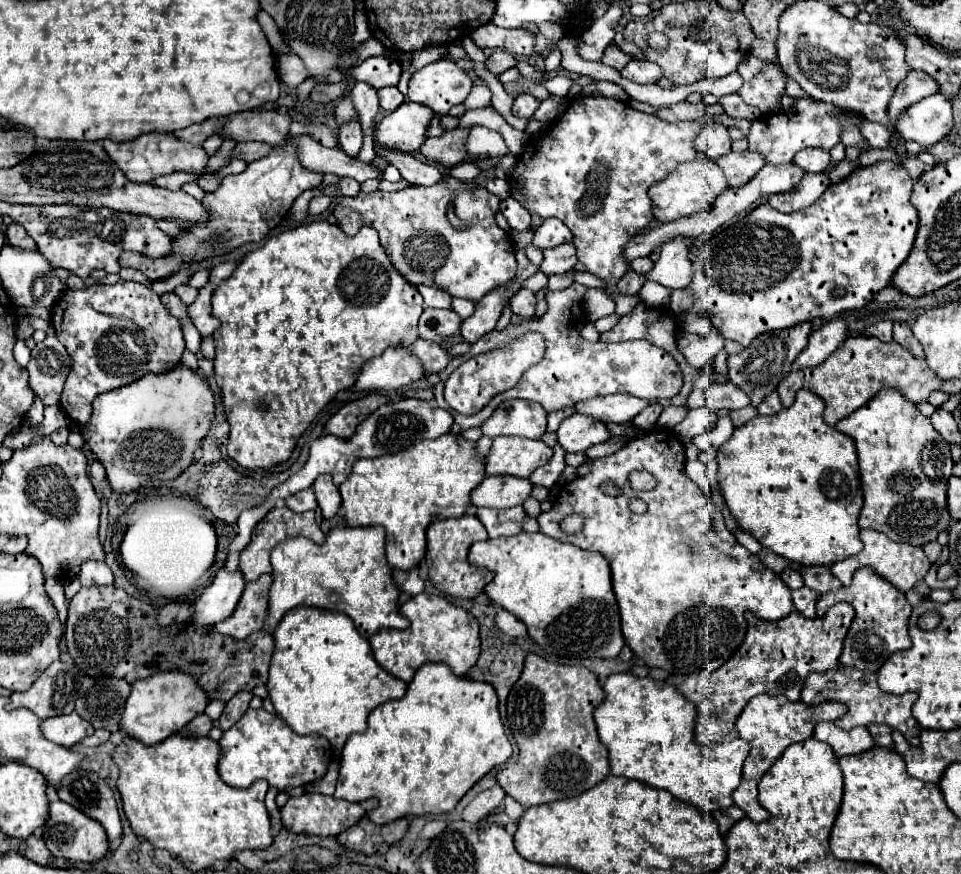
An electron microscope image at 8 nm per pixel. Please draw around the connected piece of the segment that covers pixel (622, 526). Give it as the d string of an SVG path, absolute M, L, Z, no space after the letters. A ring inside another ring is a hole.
M671 431L643 435L635 441L629 441L621 451L601 459L589 459L587 463L591 467L589 473L565 485L559 497L555 499L553 509L541 513L537 521L541 533L565 543L573 543L585 551L599 551L609 561L625 643L631 647L631 651L635 651L637 657L645 661L647 667L661 667L675 675L689 675L703 669L717 671L725 661L735 655L737 647L745 637L745 611L755 613L759 619L777 621L795 609L791 601L791 589L781 581L777 573L767 569L757 555L737 543L735 535L731 535L723 527L721 515L713 511L717 507L707 501L705 491L687 477L685 449ZM635 469L645 469L653 473L659 485L647 493L633 491L629 485L629 473ZM607 481L615 483L621 489L617 497L601 493L601 485L605 485ZM631 497L643 499L649 509L643 515L633 515L627 507L627 501ZM571 513L579 513L585 519L583 529L579 533L565 533L559 527L559 523Z

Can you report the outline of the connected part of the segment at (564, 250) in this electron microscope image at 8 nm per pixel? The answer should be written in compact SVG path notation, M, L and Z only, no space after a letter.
M559 245L557 249L545 249L543 251L545 259L541 263L541 271L551 277L551 275L563 275L569 269L575 267L577 255L573 245Z

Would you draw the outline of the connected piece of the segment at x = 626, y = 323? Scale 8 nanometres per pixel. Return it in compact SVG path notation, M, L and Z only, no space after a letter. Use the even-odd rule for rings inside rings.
M639 303L637 309L633 309L631 313L623 315L623 317L619 319L619 323L617 323L611 331L607 331L607 333L601 335L601 339L607 341L607 343L617 343L617 341L627 341L627 339L645 339L645 341L655 343L657 347L665 349L665 351L679 363L681 373L683 373L683 389L681 389L681 393L675 395L673 399L667 399L667 401L663 403L665 407L667 407L667 405L685 405L687 395L691 393L693 383L695 383L695 371L693 371L691 365L685 361L683 353L677 349L677 329L679 329L677 317L671 313L671 309L667 309L667 311L665 311L665 309L653 309L653 307L647 307L645 303ZM659 311L661 311L661 313L659 313Z

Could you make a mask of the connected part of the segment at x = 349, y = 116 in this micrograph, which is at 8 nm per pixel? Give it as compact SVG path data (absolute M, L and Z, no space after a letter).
M349 95L337 101L335 121L337 121L337 125L345 125L345 123L349 123L349 121L359 121L359 115L357 115L357 111L355 111L353 101L351 101Z

